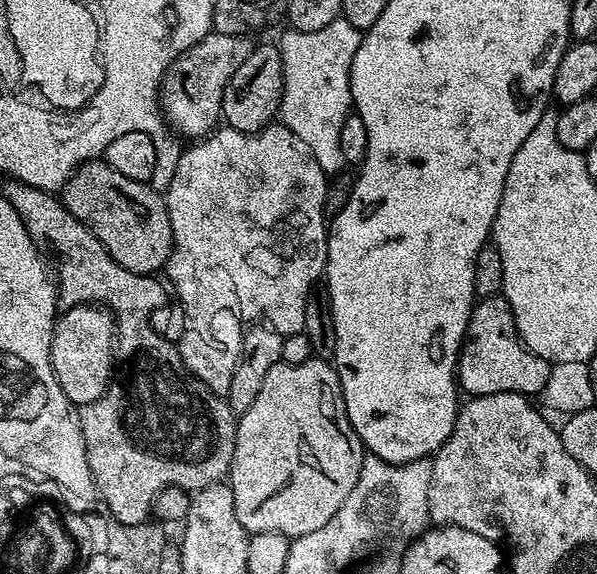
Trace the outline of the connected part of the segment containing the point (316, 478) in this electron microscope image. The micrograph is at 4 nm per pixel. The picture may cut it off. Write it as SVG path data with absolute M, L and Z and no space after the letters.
M311 358L299 364L279 362L276 366L272 366L272 370L268 370L268 375L265 376L264 382L260 385L260 390L256 393L252 406L248 406L248 410L237 417L236 423L238 429L234 439L234 453L230 463L228 483L232 490L232 502L236 508L236 518L240 518L240 526L244 526L244 530L248 534L275 532L291 538L312 534L312 530L320 530L320 526L328 526L328 522L332 522L336 510L340 510L340 506L344 506L344 498L348 498L348 494L352 494L352 486L356 486L356 478L360 478L360 466L364 455L360 438L356 434L352 422L348 422L340 378L333 363Z

